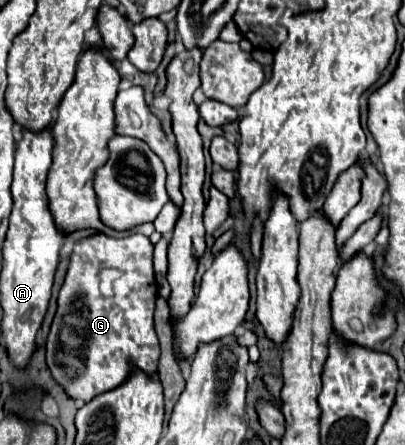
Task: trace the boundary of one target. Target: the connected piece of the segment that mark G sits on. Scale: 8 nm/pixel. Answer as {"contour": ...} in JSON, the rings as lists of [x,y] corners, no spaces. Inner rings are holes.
{"contour":[[[104,233],[92,235],[74,247],[66,281],[58,295],[58,311],[54,315],[50,335],[46,341],[46,363],[54,381],[64,389],[70,399],[88,403],[104,391],[120,387],[132,373],[134,367],[146,375],[154,375],[160,359],[160,343],[154,331],[154,309],[156,309],[156,277],[152,269],[152,243],[144,235],[130,235],[122,239],[108,237]],[[114,267],[122,271],[122,291],[114,297],[102,297],[100,293],[100,269]]]}

